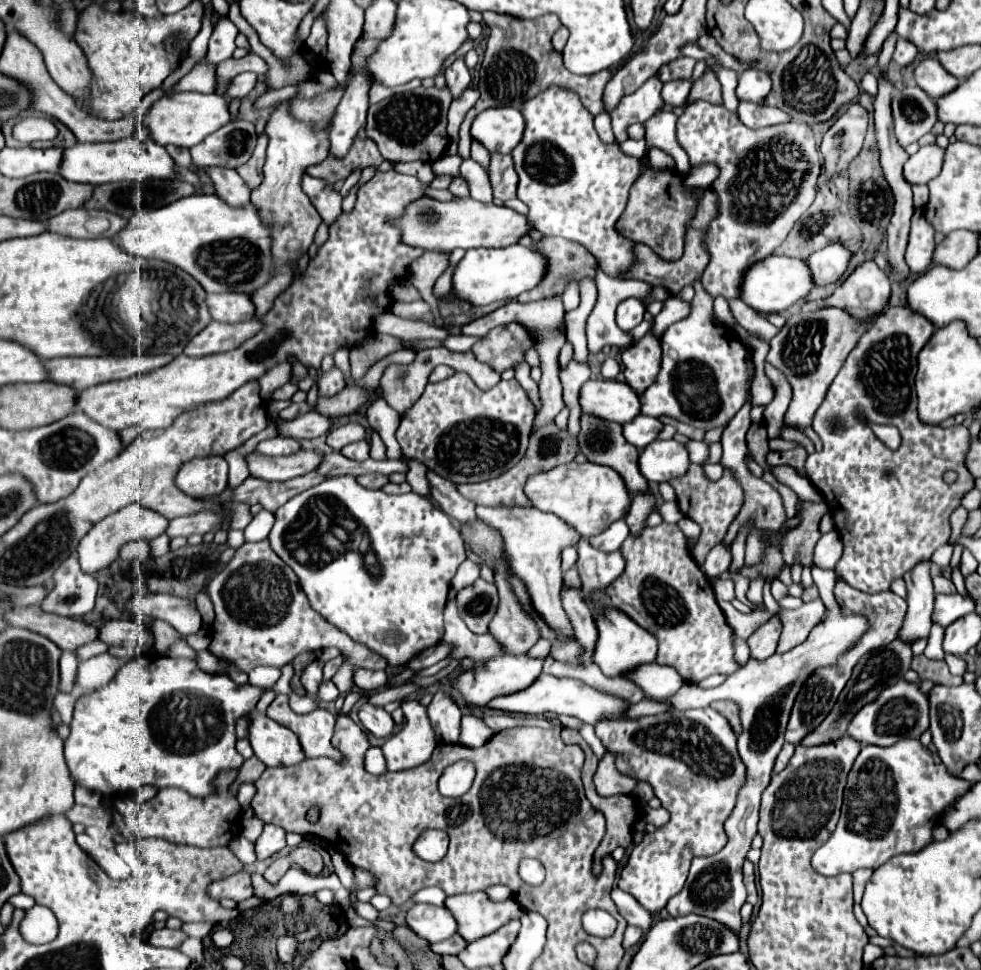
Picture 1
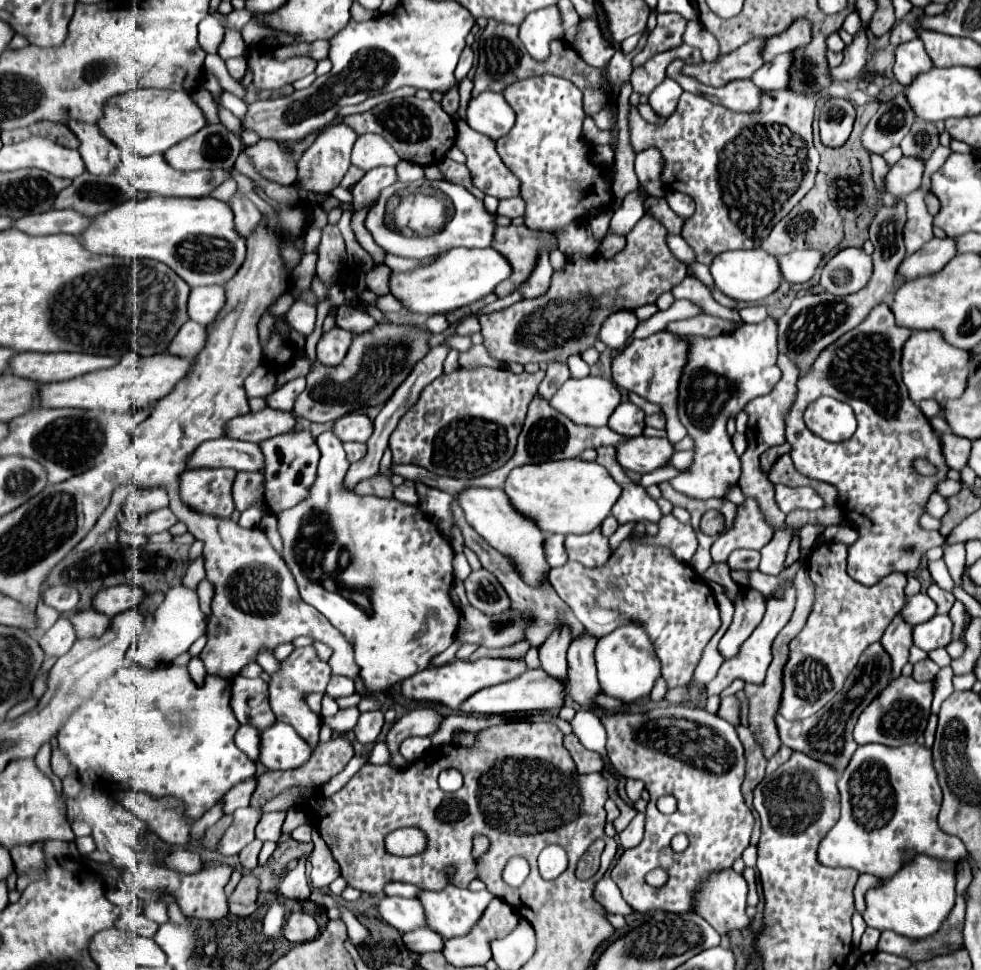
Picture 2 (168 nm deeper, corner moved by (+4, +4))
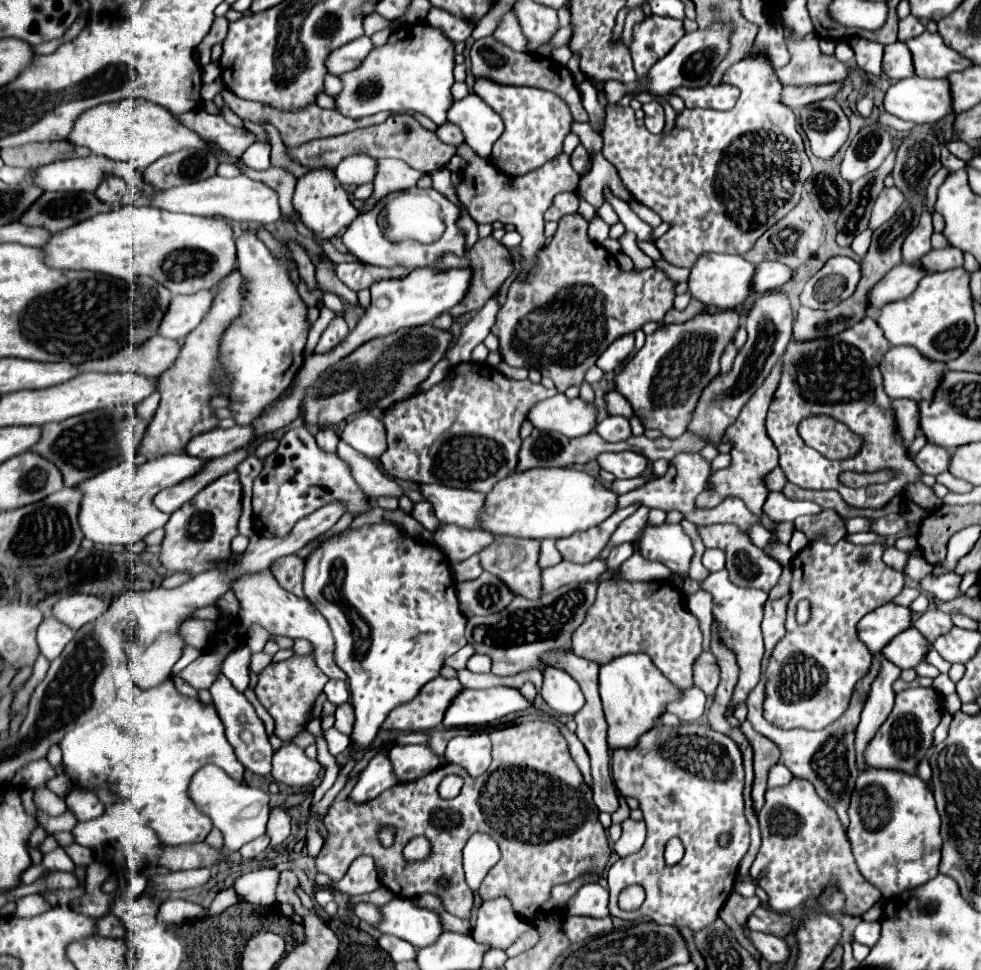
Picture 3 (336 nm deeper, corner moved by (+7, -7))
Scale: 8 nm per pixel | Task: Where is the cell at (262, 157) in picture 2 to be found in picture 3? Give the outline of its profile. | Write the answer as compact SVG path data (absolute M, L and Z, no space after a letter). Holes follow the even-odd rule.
M390 114L382 124L368 126L362 130L354 130L344 136L332 136L322 140L306 142L294 150L288 150L290 158L308 166L308 168L336 168L346 156L352 154L366 154L370 158L398 158L406 162L408 166L428 174L432 170L440 170L446 166L446 162L456 154L456 148L450 144L444 144L434 132L420 126L418 120L414 120L408 114Z

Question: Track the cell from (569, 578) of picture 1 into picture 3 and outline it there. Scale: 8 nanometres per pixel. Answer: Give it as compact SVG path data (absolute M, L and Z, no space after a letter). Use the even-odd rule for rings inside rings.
M608 580L600 584L596 604L574 632L572 650L598 666L630 652L644 652L668 680L680 688L690 688L692 662L702 652L702 634L698 620L684 608L682 594L670 584Z

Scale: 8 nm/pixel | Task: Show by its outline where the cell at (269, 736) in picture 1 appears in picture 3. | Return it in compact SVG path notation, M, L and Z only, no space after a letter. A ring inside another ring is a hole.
M284 744L278 752L274 752L272 760L272 778L278 784L286 786L308 786L318 778L320 764L304 754L302 748L294 744Z

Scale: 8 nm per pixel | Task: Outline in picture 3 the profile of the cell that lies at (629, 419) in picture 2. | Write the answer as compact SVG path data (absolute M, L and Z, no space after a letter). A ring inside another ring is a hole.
M608 416L606 420L598 422L596 432L606 442L622 442L622 440L626 440L632 434L628 420L626 418L620 418L620 416Z

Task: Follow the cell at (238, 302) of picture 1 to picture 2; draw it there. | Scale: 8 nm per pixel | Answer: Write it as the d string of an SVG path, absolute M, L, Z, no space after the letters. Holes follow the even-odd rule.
M225 285L189 286L193 288L189 303L187 303L189 319L203 325L213 323L225 307Z

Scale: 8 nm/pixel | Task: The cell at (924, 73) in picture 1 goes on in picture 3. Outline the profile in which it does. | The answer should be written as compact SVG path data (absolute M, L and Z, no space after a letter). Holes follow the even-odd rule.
M902 42L886 44L884 46L884 58L882 58L882 70L892 78L892 80L902 80L914 74L912 68L912 54Z

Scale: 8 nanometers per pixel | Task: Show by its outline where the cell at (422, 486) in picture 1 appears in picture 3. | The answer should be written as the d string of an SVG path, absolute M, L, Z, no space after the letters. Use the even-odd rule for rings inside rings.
M444 524L434 532L434 542L448 556L448 560L464 560L490 546L494 536L484 530L468 530L454 524Z

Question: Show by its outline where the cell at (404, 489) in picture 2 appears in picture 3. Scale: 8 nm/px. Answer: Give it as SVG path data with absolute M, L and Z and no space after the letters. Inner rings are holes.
M418 502L418 504L414 504L412 516L414 516L426 530L430 530L430 532L434 532L436 526L440 526L440 522L436 520L436 516L434 516L434 512L432 512L432 506L430 506L428 502Z

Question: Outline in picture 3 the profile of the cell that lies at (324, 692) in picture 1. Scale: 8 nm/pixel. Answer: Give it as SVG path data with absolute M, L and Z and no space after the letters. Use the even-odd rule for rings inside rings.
M328 680L328 684L324 686L324 694L326 694L328 700L334 702L336 706L348 702L348 698L350 698L348 684L346 684L344 680Z

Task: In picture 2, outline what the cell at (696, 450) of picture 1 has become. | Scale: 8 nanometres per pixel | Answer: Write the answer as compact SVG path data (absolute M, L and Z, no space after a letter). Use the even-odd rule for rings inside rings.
M659 331L647 339L633 339L625 349L621 349L613 357L613 381L621 389L633 391L649 401L655 401L663 405L663 413L667 417L667 439L671 443L679 443L687 431L677 419L675 413L675 397L677 397L677 385L679 385L679 373L683 369L687 345L679 341L673 333L669 331Z

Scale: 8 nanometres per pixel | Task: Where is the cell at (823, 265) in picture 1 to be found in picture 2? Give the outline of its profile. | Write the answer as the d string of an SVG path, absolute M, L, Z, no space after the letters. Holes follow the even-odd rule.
M799 249L779 257L783 279L789 283L807 283L815 275L821 259L823 253L819 249Z

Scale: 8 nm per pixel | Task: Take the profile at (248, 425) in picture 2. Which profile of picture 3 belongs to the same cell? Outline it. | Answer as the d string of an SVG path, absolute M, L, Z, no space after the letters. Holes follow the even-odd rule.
M232 426L228 430L214 428L214 430L202 432L196 438L192 438L186 444L184 454L194 456L194 458L202 458L202 460L212 460L212 458L230 454L238 448L248 446L252 442L252 436L254 436L254 432L250 426L244 426L244 428Z

